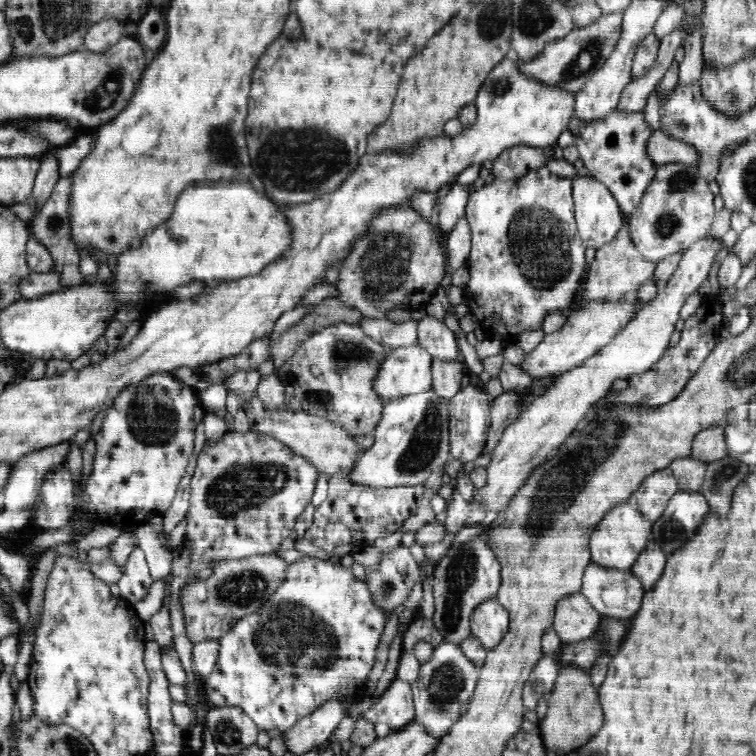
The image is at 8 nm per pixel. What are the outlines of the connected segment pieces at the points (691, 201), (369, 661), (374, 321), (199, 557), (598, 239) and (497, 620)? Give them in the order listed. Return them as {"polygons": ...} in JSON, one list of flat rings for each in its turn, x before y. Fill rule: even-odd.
{"polygons":[[[668,163,657,166,654,179,627,224,632,242,646,261,656,264,670,254,688,250,710,234,715,218,714,198,709,181,700,175,695,165]],[[304,555,293,563,289,563,288,570,285,572,285,580,280,587,277,588,276,594,265,600,260,610,252,615,245,616,238,620,233,628,225,634,220,640,220,658,216,660,214,672,208,677,203,678,203,688,205,689,205,700,208,709,216,709,221,707,238,707,246,713,259,730,276,730,276,728,285,733,290,730,300,720,310,714,313,714,326,701,340,699,341,697,362,697,365,690,365,680,370,674,375,660,378,645,382,640,382,634,386,624,386,613,384,609,374,605,374,597,372,591,368,589,366,580,358,580,352,573,352,569,345,568,342,563,322,560,314,556]],[[419,307,411,310,411,317,401,324,387,318,360,318,358,325,364,332,388,348,411,346,418,344,418,322,426,316,426,309]],[[229,431,214,444,205,444,197,456,188,506,184,539,192,544,192,570,204,570,218,560,238,560,254,555,275,554,294,530,296,519,310,504,318,469,290,447,268,434]],[[576,175,573,178,572,188,575,208,575,222,578,235,586,248,599,249,603,244,609,243,626,225,621,208,610,190,593,177]],[[497,599,479,604,469,620,472,636,486,648,494,649,503,640,509,630,509,612]]]}

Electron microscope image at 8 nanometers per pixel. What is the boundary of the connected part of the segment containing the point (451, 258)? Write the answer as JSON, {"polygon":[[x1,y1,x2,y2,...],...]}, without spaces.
{"polygon":[[463,217,447,235,446,272,456,272,458,268,468,267,467,257,471,250,471,229,468,220]]}

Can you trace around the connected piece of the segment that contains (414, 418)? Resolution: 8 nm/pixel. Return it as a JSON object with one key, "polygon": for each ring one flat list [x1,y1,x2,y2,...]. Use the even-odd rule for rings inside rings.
{"polygon":[[432,388,426,392,410,393,387,402,376,426,374,443,363,451,353,466,352,481,355,486,366,488,396,488,396,486,424,485,426,479,448,461,450,448,448,400,437,395]]}

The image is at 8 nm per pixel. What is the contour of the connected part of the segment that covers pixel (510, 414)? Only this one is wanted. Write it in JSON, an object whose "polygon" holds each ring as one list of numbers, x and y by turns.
{"polygon":[[530,387,525,388,522,392,503,392,499,397,491,399,491,423,485,447,481,452,481,462,489,458,490,452,498,444,507,426,519,418,518,409,516,409,516,395,525,394,529,389]]}

